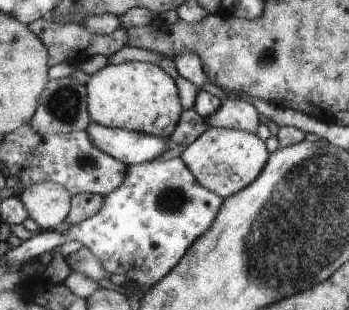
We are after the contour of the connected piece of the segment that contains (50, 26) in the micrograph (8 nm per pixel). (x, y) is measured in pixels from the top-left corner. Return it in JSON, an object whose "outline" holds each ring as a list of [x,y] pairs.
{"outline":[[[44,18],[35,20],[28,27],[35,34],[38,34],[39,38],[47,45],[50,52],[50,67],[55,66],[55,64],[61,64],[61,62],[68,62],[69,65],[71,63],[73,66],[77,66],[77,64],[87,60],[87,58],[91,58],[91,56],[95,56],[95,54],[103,54],[108,57],[125,46],[127,42],[127,33],[121,25],[106,35],[93,34],[81,23],[60,23]]]}

